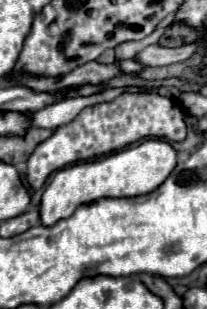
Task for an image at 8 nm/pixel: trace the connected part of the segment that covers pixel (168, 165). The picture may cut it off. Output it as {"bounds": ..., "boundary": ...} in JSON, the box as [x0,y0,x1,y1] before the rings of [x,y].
{"bounds":[40,140,176,226],"boundary":[[[144,140],[138,146],[124,148],[108,158],[94,162],[80,162],[58,170],[46,186],[40,202],[40,220],[44,226],[52,226],[62,218],[74,214],[80,204],[88,204],[98,198],[124,198],[142,196],[156,190],[176,166],[176,150],[166,140]]]}

